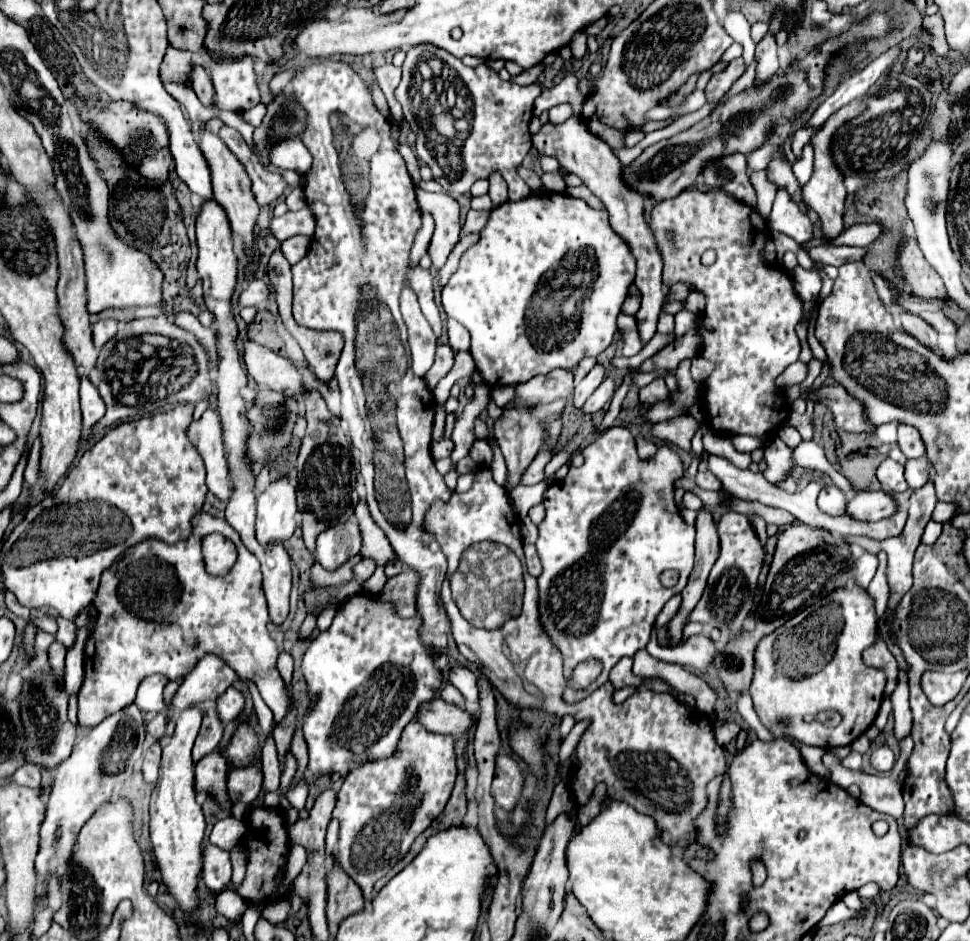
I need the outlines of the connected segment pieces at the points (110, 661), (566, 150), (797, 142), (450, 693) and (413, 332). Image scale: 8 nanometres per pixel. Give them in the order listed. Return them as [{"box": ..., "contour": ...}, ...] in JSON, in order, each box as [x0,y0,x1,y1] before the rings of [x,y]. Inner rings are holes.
[{"box":[78,512,292,726],"contour":[[[206,512],[194,516],[192,534],[188,540],[182,540],[174,546],[164,546],[164,542],[158,540],[146,540],[126,550],[126,554],[122,554],[122,558],[110,570],[106,570],[106,574],[102,574],[102,584],[94,598],[98,620],[84,646],[86,676],[78,692],[78,724],[96,726],[102,722],[102,718],[130,706],[136,700],[136,690],[146,676],[164,674],[170,680],[178,680],[190,674],[204,656],[214,654],[224,660],[242,682],[256,684],[262,700],[274,714],[274,726],[282,726],[292,710],[292,700],[276,668],[278,646],[268,632],[270,618],[266,610],[266,598],[260,590],[260,578],[260,562],[248,552],[236,530],[230,528],[226,520]],[[212,532],[228,536],[238,548],[238,560],[226,578],[210,578],[204,570],[200,542]]]},{"box":[531,116,664,342],"contour":[[[572,116],[564,124],[558,124],[558,126],[548,122],[531,138],[533,147],[538,148],[540,154],[556,158],[560,166],[564,166],[568,172],[582,178],[582,182],[604,202],[610,214],[610,226],[614,228],[614,232],[620,234],[630,244],[632,254],[638,262],[634,284],[638,286],[642,294],[642,306],[636,314],[636,322],[638,322],[638,330],[642,332],[642,338],[646,338],[648,342],[656,332],[658,312],[664,304],[664,292],[662,292],[662,266],[664,264],[662,264],[662,254],[660,254],[656,236],[650,230],[648,222],[644,220],[644,198],[636,190],[630,190],[630,186],[626,186],[622,178],[622,164],[616,158],[616,154],[610,150],[610,146],[606,146],[606,142],[586,132],[586,126],[582,126],[578,116]]]},{"box":[794,126,822,158],"contour":[[[804,126],[800,130],[796,130],[794,134],[794,154],[800,158],[800,152],[802,152],[802,146],[808,144],[812,140],[812,136],[820,130],[822,126]]]},{"box":[440,684,464,708],"contour":[[[446,684],[446,686],[442,688],[440,698],[442,698],[444,702],[452,702],[452,704],[456,704],[456,706],[464,708],[464,696],[462,696],[458,690],[454,690],[454,686],[452,686],[452,684]]]},{"box":[400,290,436,376],"contour":[[[404,290],[400,296],[400,310],[404,316],[404,322],[408,326],[408,342],[412,352],[412,372],[416,376],[424,376],[430,366],[434,364],[436,356],[436,336],[426,322],[426,318],[420,312],[418,298],[412,290]]]}]

